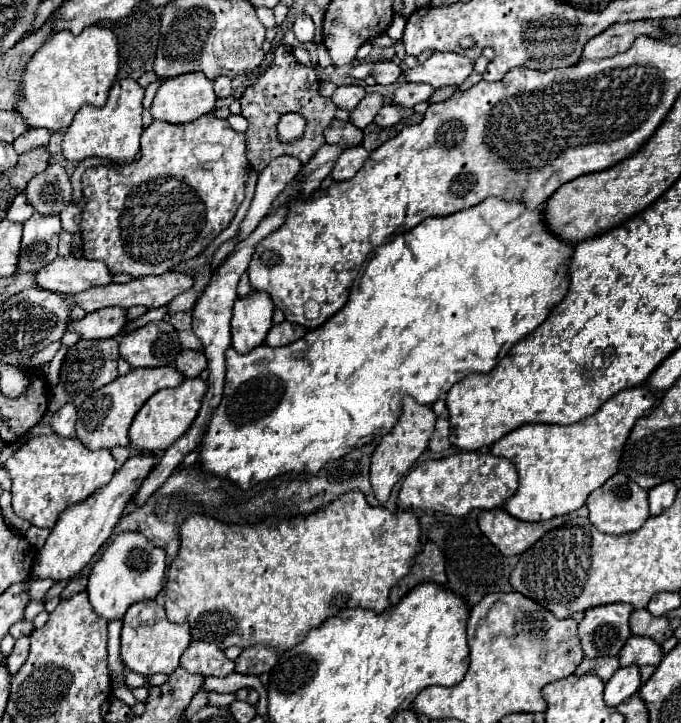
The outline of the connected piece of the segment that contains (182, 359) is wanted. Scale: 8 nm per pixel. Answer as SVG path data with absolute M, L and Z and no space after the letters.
M183 350L177 360L175 360L177 370L187 376L187 378L197 378L205 368L207 368L207 360L203 356L203 352L199 350Z

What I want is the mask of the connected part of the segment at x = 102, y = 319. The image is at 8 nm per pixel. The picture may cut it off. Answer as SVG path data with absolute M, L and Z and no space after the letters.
M111 306L85 314L81 320L71 320L67 332L77 332L81 338L87 340L103 340L117 336L125 328L125 324L125 308Z

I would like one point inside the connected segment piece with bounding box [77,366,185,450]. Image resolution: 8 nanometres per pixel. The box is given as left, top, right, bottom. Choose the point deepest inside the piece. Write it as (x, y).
(104, 419)

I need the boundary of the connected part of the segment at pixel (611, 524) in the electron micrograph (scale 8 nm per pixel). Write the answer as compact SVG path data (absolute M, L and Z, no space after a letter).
M621 472L615 474L615 476L611 476L609 482L605 482L603 486L599 486L597 490L593 490L589 494L587 508L589 508L589 520L591 520L591 524L599 532L607 532L607 534L627 534L627 532L635 532L651 516L649 514L649 504L647 504L647 490L635 486L635 482L631 482Z

